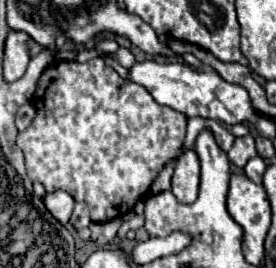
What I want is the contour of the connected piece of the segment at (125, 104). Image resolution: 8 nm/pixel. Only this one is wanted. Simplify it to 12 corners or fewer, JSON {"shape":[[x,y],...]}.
{"shape":[[100,57],[52,61],[28,177],[104,223],[184,153],[188,117]]}

